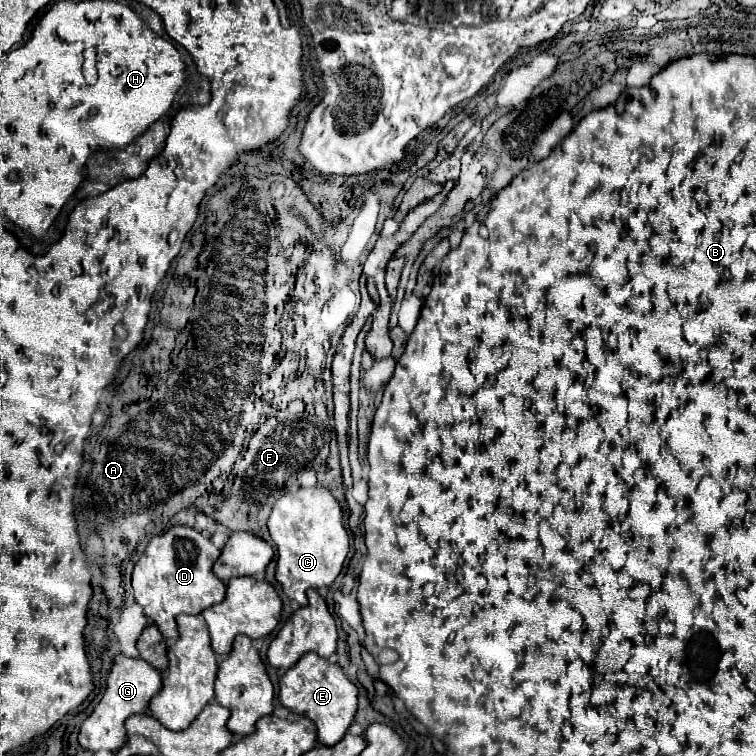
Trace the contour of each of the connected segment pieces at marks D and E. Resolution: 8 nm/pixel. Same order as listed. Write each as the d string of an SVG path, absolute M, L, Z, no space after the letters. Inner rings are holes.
M174 526L168 532L154 536L148 542L146 552L134 564L134 598L142 606L144 614L152 618L166 640L178 638L178 614L200 614L204 608L210 608L212 604L224 600L226 584L212 572L212 564L218 560L218 556L220 550L200 532L188 526Z
M304 654L298 664L294 664L280 678L278 700L290 712L302 714L316 724L318 742L322 746L334 746L336 742L340 742L354 720L354 712L358 706L358 688L346 678L344 670L338 664L330 664L318 654Z

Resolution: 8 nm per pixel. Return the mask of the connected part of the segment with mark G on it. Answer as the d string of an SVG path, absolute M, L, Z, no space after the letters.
M118 654L112 662L112 668L106 678L106 692L102 700L96 704L94 712L82 722L78 742L82 748L98 752L98 750L110 750L116 752L126 742L126 728L124 720L132 714L144 712L148 708L150 698L160 690L162 674L146 664L142 658L128 658L124 654Z

